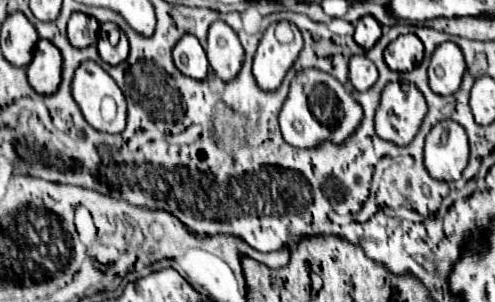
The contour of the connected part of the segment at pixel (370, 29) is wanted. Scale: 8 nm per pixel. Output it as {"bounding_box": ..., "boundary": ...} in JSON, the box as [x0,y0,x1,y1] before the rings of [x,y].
{"bounding_box":[355,16,381,50],"boundary":[[[363,16],[355,26],[355,42],[369,50],[381,38],[381,26],[373,16]]]}

